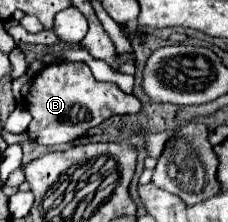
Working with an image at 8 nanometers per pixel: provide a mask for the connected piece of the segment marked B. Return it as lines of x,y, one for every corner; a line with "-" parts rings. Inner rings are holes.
62,62
44,66
34,78
24,98
26,110
32,114
28,134
42,146
60,146
84,136
90,128
100,126
112,116
138,114
142,102
136,96
124,94
114,82
100,82
92,76
84,62

